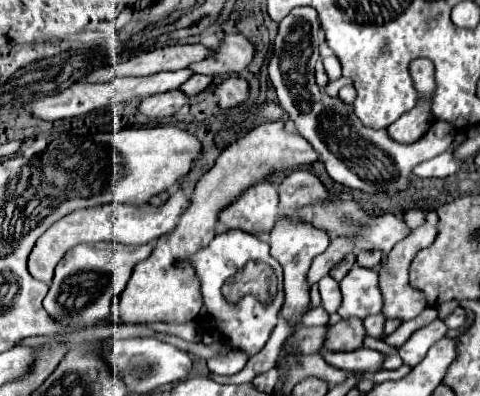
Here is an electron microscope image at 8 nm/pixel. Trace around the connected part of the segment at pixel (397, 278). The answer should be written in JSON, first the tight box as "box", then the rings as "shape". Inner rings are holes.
{"box":[379,212,437,320],"shape":[[[427,212],[427,222],[421,228],[415,228],[405,240],[401,240],[385,256],[383,266],[379,268],[379,284],[381,284],[381,292],[383,292],[383,314],[387,318],[411,320],[411,318],[415,318],[417,314],[421,314],[425,310],[425,298],[421,298],[421,294],[417,294],[417,290],[413,290],[407,282],[407,266],[421,248],[433,244],[433,238],[437,238],[437,214]]]}

